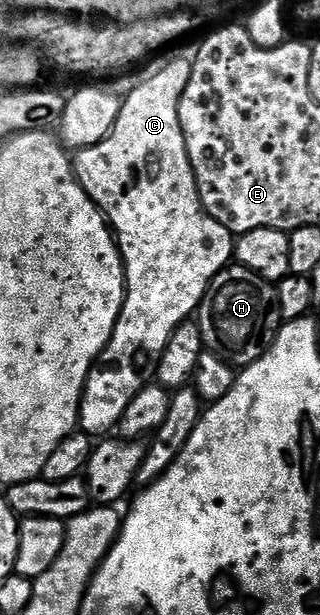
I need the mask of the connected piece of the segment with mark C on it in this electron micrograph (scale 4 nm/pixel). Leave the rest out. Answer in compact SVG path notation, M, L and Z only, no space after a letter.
M173 61L170 65L165 65L158 71L154 77L146 79L142 85L137 85L121 102L121 110L113 124L113 130L105 136L98 145L92 145L86 149L76 150L75 153L75 176L78 183L83 187L83 191L87 191L87 195L97 206L101 208L105 215L106 221L109 223L110 229L116 240L118 249L121 250L121 262L125 264L125 302L119 311L119 319L113 328L111 339L105 344L105 350L97 356L93 362L93 369L89 373L89 378L85 381L85 390L81 396L81 415L79 418L80 432L90 435L109 435L120 426L123 419L123 411L127 411L127 403L131 403L131 399L135 399L135 395L139 395L141 388L154 376L159 359L163 355L163 351L167 347L167 343L171 339L171 335L179 328L183 322L190 320L200 310L201 300L205 298L207 287L211 283L211 279L215 279L215 275L219 275L219 271L230 264L235 257L235 237L230 233L227 227L223 227L223 223L219 223L213 218L212 213L203 207L201 196L197 190L197 180L195 179L195 171L191 167L191 159L187 155L187 143L183 139L183 131L179 123L179 103L183 91L189 82L189 76L193 70L192 64L186 61Z

